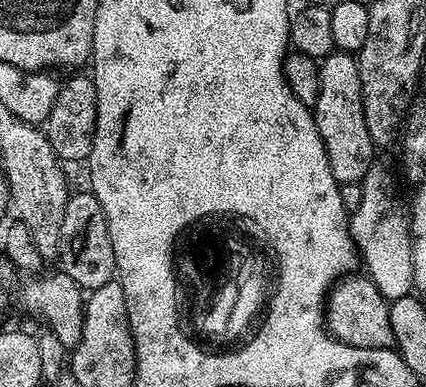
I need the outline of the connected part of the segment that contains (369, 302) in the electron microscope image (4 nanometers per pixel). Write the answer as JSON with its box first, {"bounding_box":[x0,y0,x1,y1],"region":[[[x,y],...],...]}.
{"bounding_box":[324,274,396,348],"region":[[[349,274],[332,285],[324,310],[326,327],[336,340],[355,348],[392,348],[396,339],[390,326],[390,301],[379,292],[378,286],[367,275],[356,275]]]}

